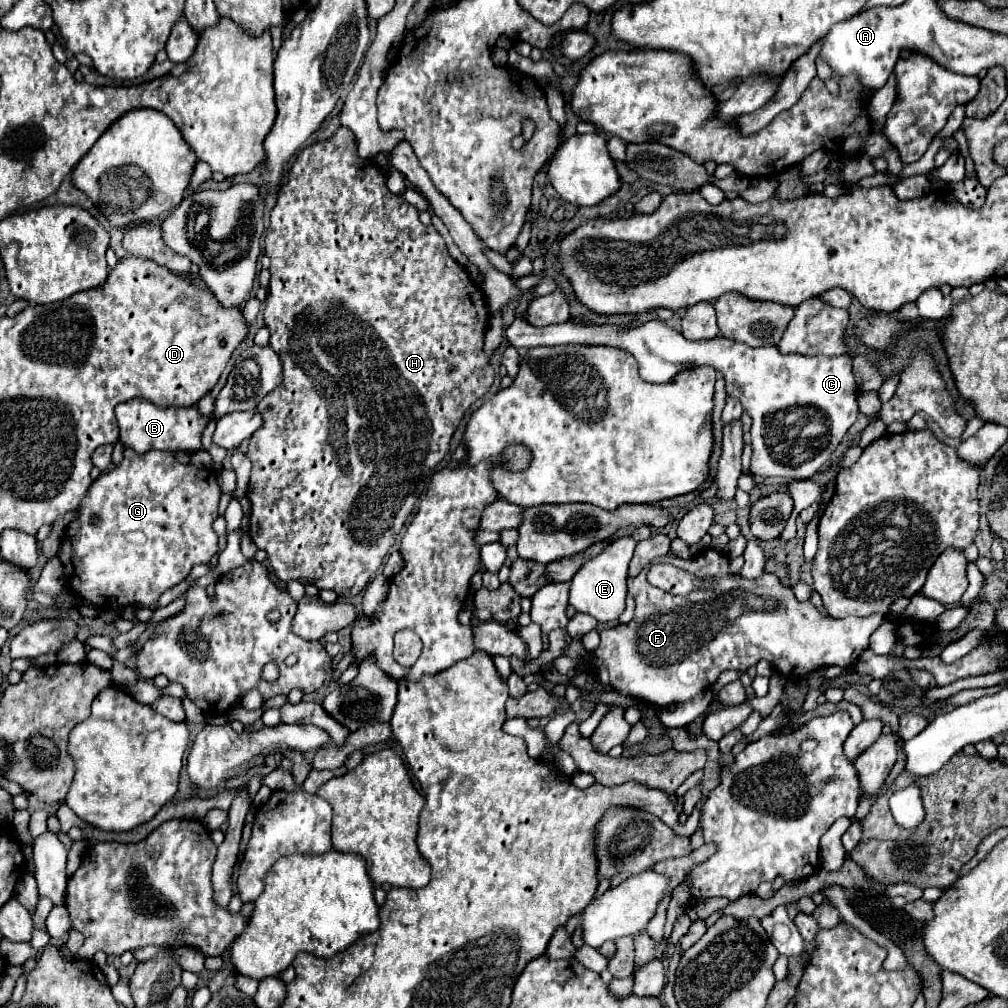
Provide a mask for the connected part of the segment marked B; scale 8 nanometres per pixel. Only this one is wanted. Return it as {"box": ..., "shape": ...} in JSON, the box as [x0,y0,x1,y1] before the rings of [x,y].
{"box":[115,398,213,454],"shape":[[[133,398],[125,404],[119,404],[115,410],[121,436],[119,440],[127,446],[133,448],[139,454],[145,454],[147,450],[203,450],[201,444],[201,434],[207,428],[207,424],[213,420],[213,414],[203,416],[197,406],[153,406],[153,402],[145,402],[143,398]]]}

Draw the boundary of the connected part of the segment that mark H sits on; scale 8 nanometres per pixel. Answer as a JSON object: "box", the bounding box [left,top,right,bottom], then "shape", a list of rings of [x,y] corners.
{"box":[247,128,495,598],"shape":[[[347,128],[337,130],[327,142],[309,144],[299,152],[289,170],[287,184],[281,186],[277,204],[271,210],[265,254],[271,258],[271,284],[263,312],[265,326],[271,334],[269,346],[279,354],[283,364],[283,382],[259,402],[257,408],[263,414],[265,424],[253,434],[247,450],[247,456],[253,462],[247,490],[247,498],[251,500],[249,536],[259,550],[267,552],[267,562],[279,580],[299,580],[301,584],[313,584],[319,590],[335,590],[341,598],[355,596],[369,584],[391,550],[433,474],[431,468],[445,458],[451,436],[461,424],[465,412],[475,400],[485,396],[493,384],[495,372],[483,352],[483,338],[489,322],[485,296],[483,290],[471,282],[467,270],[449,254],[441,234],[431,224],[421,224],[415,206],[389,192],[385,186],[385,172],[381,168],[377,170],[373,160],[361,160],[357,156],[355,138]]]}

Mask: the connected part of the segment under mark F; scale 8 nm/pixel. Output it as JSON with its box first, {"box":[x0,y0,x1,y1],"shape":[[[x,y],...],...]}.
{"box":[589,548,885,708],"shape":[[[713,548],[701,552],[699,556],[695,556],[693,560],[687,560],[687,562],[677,560],[677,558],[673,558],[673,556],[663,556],[663,558],[655,558],[655,560],[653,560],[653,564],[659,564],[659,562],[677,564],[679,568],[683,568],[683,570],[687,570],[687,572],[695,572],[697,578],[711,578],[711,580],[715,580],[715,584],[713,584],[711,588],[703,588],[703,590],[697,588],[697,590],[693,590],[693,592],[689,592],[689,594],[685,594],[685,596],[673,596],[673,594],[669,594],[669,592],[665,592],[665,590],[661,590],[661,588],[655,588],[655,586],[651,586],[651,584],[647,582],[647,572],[649,572],[649,566],[647,566],[647,570],[641,570],[639,576],[629,578],[629,582],[627,582],[629,594],[633,594],[633,598],[635,598],[635,602],[637,602],[635,616],[633,616],[631,624],[625,624],[625,626],[623,626],[623,624],[617,624],[617,626],[605,628],[605,630],[601,632],[601,646],[599,646],[595,652],[589,652],[589,654],[591,654],[591,664],[593,664],[593,668],[599,668],[599,666],[607,666],[607,668],[609,668],[609,680],[611,680],[611,686],[613,686],[617,692],[621,692],[623,696],[641,698],[641,700],[645,700],[645,702],[651,702],[651,704],[659,706],[659,708],[665,708],[665,706],[671,706],[671,704],[677,704],[677,702],[691,700],[693,696],[697,696],[699,692],[703,692],[703,690],[707,690],[711,684],[715,684],[715,680],[719,678],[721,672],[725,672],[725,670],[747,670],[749,666],[755,666],[759,660],[769,660],[771,666],[773,666],[779,674],[783,674],[783,676],[787,676],[787,678],[801,678],[801,676],[805,678],[805,676],[809,676],[811,672],[815,672],[815,670],[819,670],[819,668],[827,668],[827,666],[841,666],[841,668],[853,666],[853,664],[857,662],[857,658],[869,648],[869,638],[871,638],[871,634],[873,634],[873,632],[883,624],[883,620],[885,620],[883,614],[871,614],[871,616],[865,616],[865,618],[857,618],[857,616],[831,618],[831,616],[825,616],[825,614],[821,614],[821,612],[811,604],[811,600],[799,602],[799,600],[793,596],[793,590],[787,588],[787,586],[783,586],[783,584],[779,582],[779,578],[777,578],[775,574],[771,574],[771,572],[763,572],[763,576],[757,578],[757,580],[745,580],[745,578],[741,578],[741,576],[731,574],[731,572],[729,572],[729,558],[727,558],[725,554],[713,550]]]}

